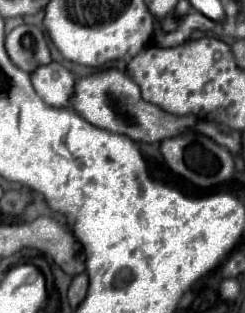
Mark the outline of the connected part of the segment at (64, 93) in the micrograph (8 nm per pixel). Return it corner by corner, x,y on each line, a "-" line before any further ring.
59,63
39,67
31,73
31,81
39,97
53,107
67,107
75,93
75,77

